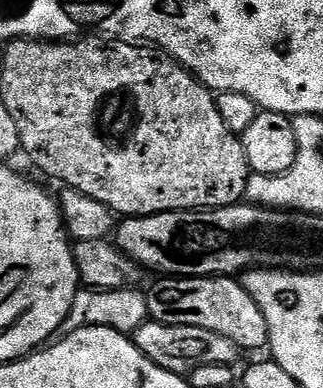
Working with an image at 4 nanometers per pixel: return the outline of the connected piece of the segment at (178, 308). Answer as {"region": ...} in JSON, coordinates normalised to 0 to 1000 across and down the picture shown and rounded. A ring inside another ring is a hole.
{"region":[[[511,711],[455,747],[461,771],[461,820],[505,835],[641,845],[641,856],[678,856],[703,866],[749,905],[811,902],[833,889],[827,825],[802,804],[802,784],[777,773],[743,724],[709,711],[656,716],[567,716]]]}

